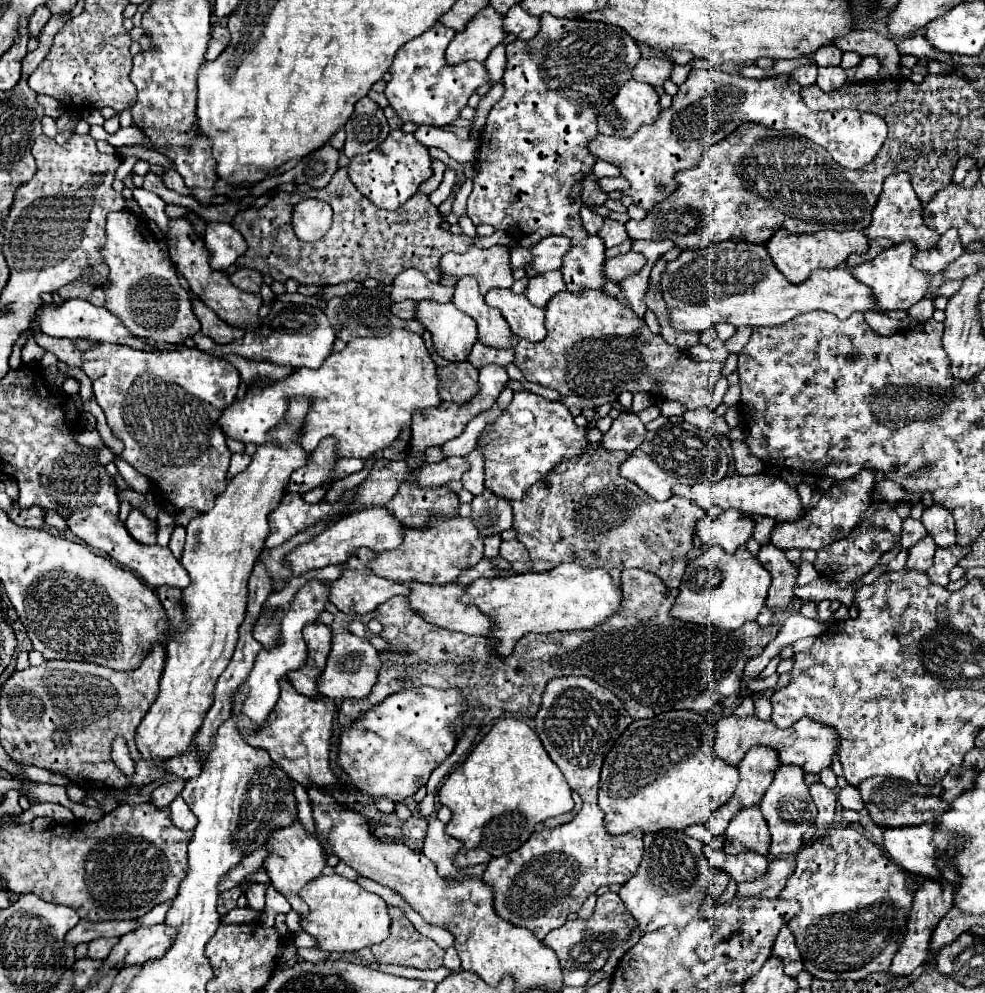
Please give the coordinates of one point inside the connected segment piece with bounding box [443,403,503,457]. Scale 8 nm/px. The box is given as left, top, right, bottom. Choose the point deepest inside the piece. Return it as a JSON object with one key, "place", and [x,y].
{"place":[467,439]}

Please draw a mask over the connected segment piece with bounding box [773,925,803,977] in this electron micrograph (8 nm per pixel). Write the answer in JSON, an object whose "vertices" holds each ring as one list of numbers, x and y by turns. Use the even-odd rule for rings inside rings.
{"vertices":[[785,925,777,939,775,939,775,945,773,945,773,955,781,957,783,959,783,965,785,965,785,973,791,975,791,977,797,977,797,973,803,969,803,961,801,961,801,953,795,945,795,937,791,933,791,929]]}

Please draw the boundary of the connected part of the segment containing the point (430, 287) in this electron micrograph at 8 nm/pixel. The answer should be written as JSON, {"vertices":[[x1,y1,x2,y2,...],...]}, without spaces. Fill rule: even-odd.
{"vertices":[[407,269,407,271,399,273,399,277,395,279,393,289,391,289,391,299,393,301,431,299,431,301,447,303,447,301,453,299,453,293,455,293,455,287,445,287,441,283,431,283,427,277,423,277,421,271]]}

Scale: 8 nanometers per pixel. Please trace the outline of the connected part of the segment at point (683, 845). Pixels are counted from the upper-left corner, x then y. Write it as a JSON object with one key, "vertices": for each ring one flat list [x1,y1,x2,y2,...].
{"vertices":[[655,831,645,833,645,853,637,873,621,887,619,897,627,905,629,913,643,925,627,945,615,948,603,966,602,970,612,975,623,955,638,943,639,937,647,931,657,931,665,925,675,925,683,929,689,923,691,903,705,903,705,889,715,875,715,867,709,865,707,857,703,855,703,843,697,839,687,837,683,831]]}

